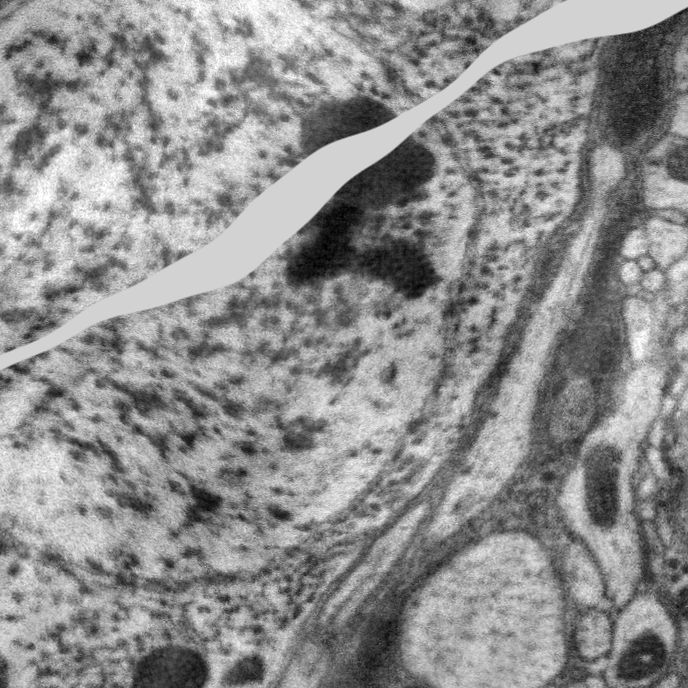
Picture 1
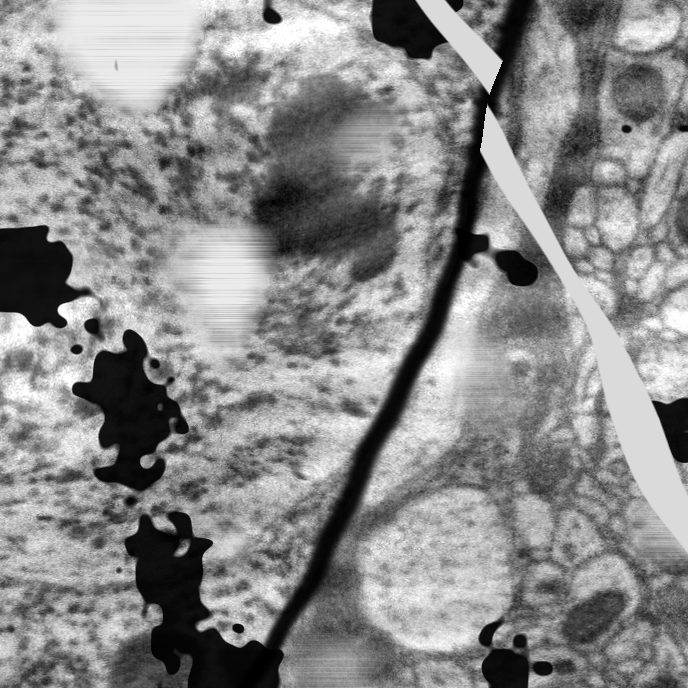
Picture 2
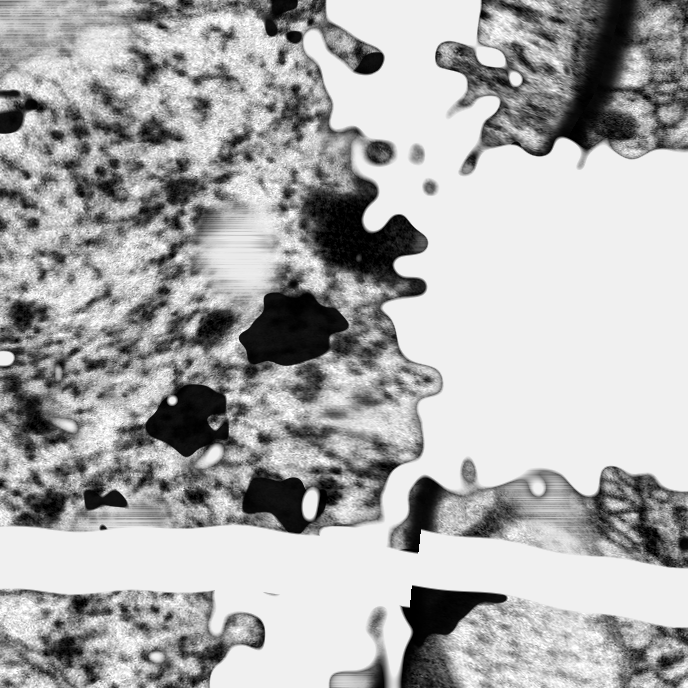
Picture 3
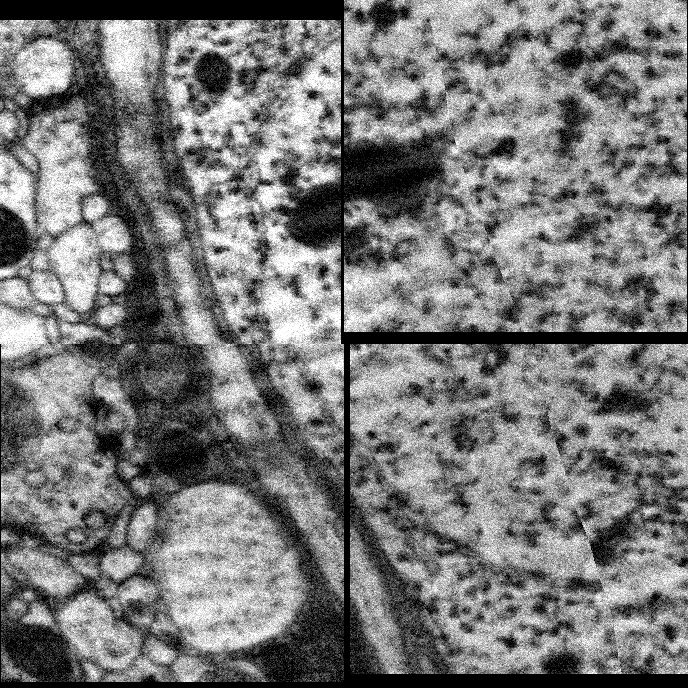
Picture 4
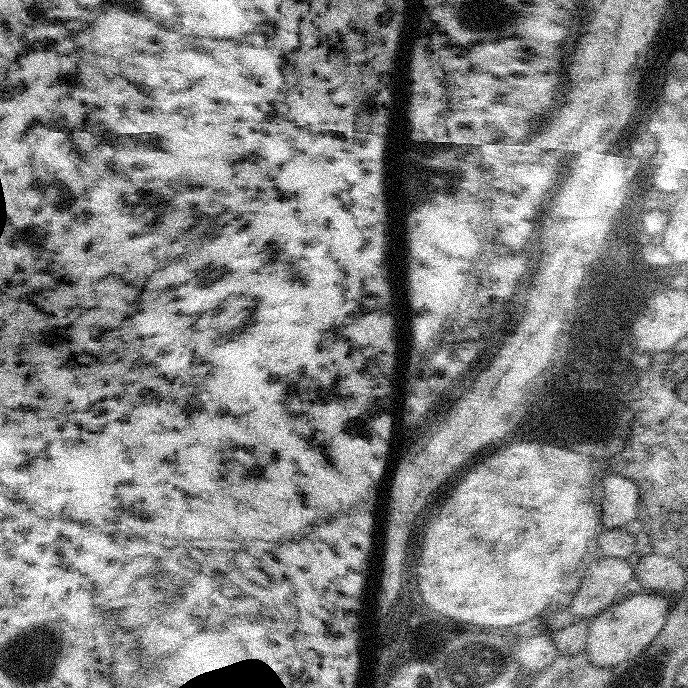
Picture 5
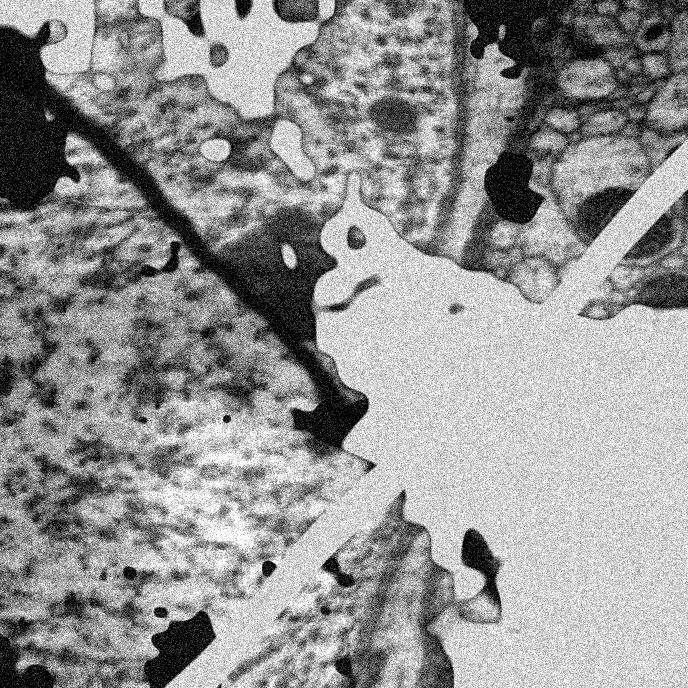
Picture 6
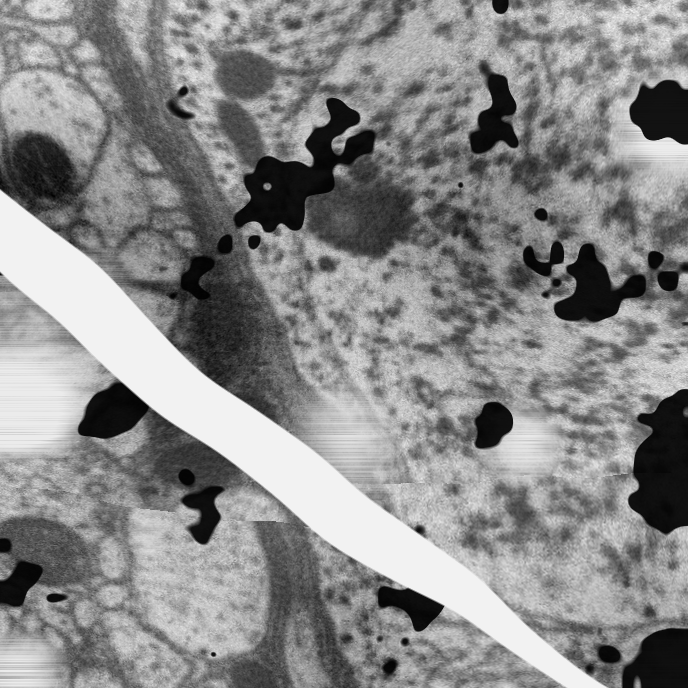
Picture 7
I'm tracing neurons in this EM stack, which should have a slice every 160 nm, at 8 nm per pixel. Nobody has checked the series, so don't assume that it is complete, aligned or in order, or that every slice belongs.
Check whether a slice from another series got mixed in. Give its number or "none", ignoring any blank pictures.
none

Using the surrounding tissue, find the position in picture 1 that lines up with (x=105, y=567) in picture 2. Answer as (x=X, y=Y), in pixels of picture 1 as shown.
(x=124, y=565)

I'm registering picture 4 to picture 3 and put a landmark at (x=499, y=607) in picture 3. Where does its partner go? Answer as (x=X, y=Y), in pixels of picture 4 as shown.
(x=252, y=526)

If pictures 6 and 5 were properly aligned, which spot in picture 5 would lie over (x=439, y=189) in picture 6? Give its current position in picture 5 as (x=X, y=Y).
(x=539, y=109)

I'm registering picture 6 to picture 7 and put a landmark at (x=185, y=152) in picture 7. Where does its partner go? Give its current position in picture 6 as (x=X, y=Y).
(x=471, y=197)

